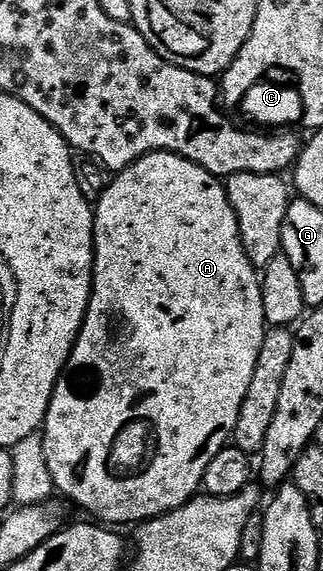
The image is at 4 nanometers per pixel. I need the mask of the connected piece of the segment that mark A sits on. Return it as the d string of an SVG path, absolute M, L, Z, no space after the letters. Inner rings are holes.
M153 151L143 158L137 159L123 170L116 172L112 176L111 182L102 190L101 198L96 200L95 210L93 212L93 292L89 298L89 308L85 314L85 320L81 326L81 331L77 335L77 340L73 346L73 351L69 355L67 365L55 385L55 393L51 397L51 405L45 414L43 424L43 438L45 441L45 452L47 453L47 469L51 469L53 486L58 492L61 491L70 504L78 503L85 511L90 511L94 520L100 521L105 525L117 525L113 523L133 523L140 525L146 523L149 519L154 519L160 515L165 515L168 511L174 511L192 499L194 495L202 490L207 473L207 465L232 440L235 421L239 421L239 409L243 405L243 397L247 397L247 388L251 385L251 377L255 377L255 361L259 361L259 349L263 345L263 337L267 330L265 314L263 313L263 293L261 292L261 280L259 278L258 268L254 267L253 262L247 257L243 249L243 241L239 233L237 224L237 214L235 209L231 209L229 194L225 192L224 182L218 176L207 173L199 165L187 161L182 155L177 155L173 151Z

